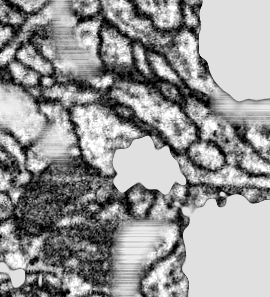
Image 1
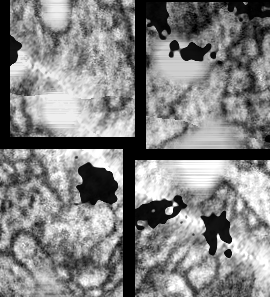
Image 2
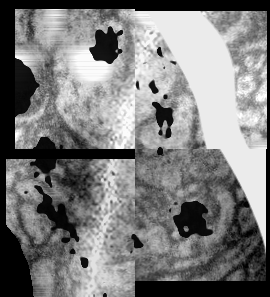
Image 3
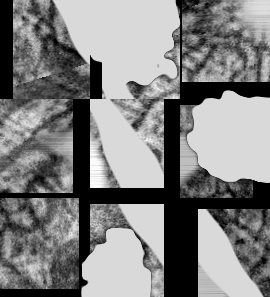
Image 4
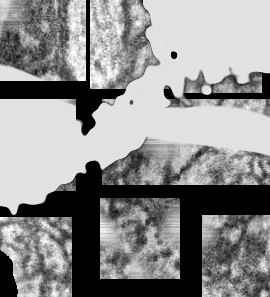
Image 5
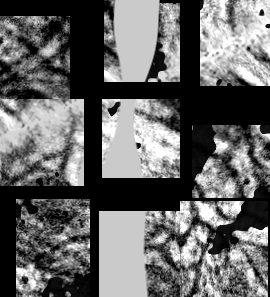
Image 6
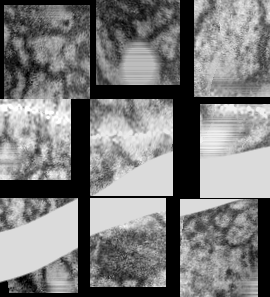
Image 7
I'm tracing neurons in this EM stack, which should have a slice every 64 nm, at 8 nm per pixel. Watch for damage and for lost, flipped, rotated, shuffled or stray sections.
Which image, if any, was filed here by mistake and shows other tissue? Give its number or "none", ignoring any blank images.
none

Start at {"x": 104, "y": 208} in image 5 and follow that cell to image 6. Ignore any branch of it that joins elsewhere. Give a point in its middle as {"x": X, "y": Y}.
{"x": 178, "y": 256}

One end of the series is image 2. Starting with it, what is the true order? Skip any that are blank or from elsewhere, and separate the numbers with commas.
2, 3, 5, 7, 4, 1, 6

